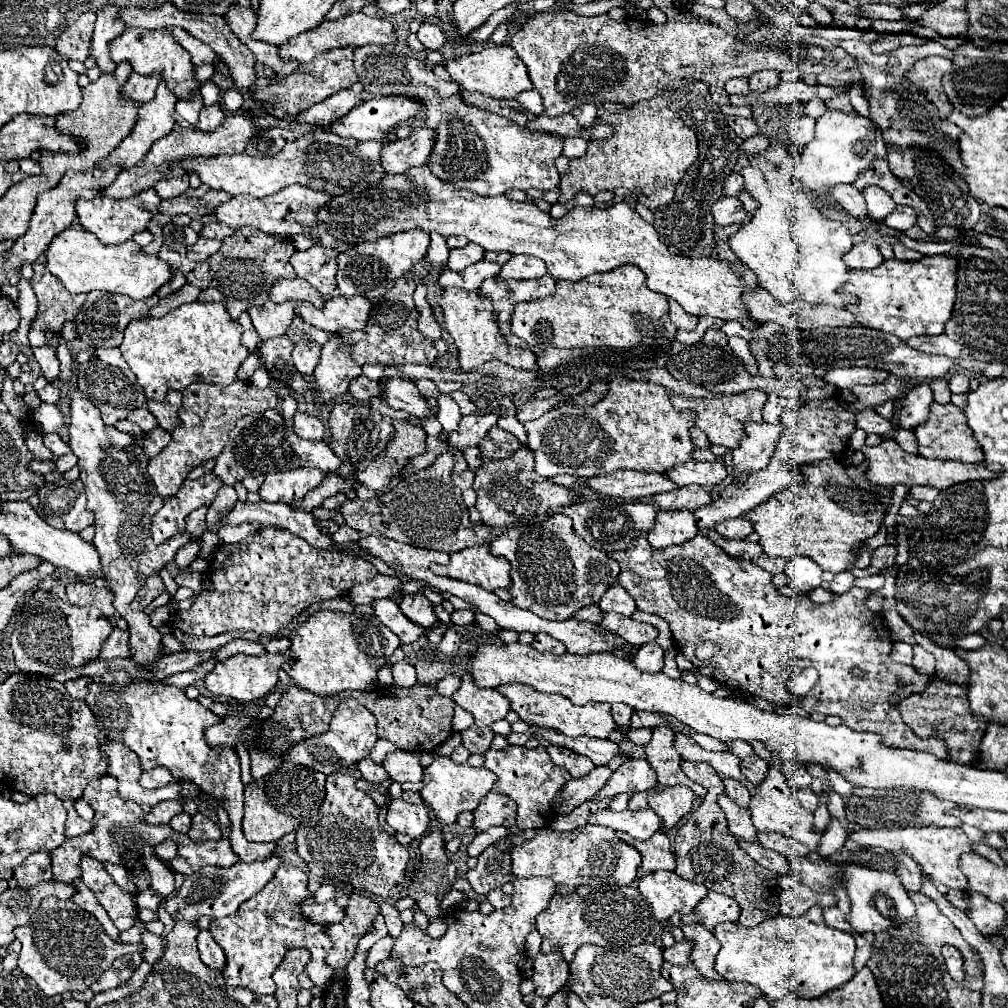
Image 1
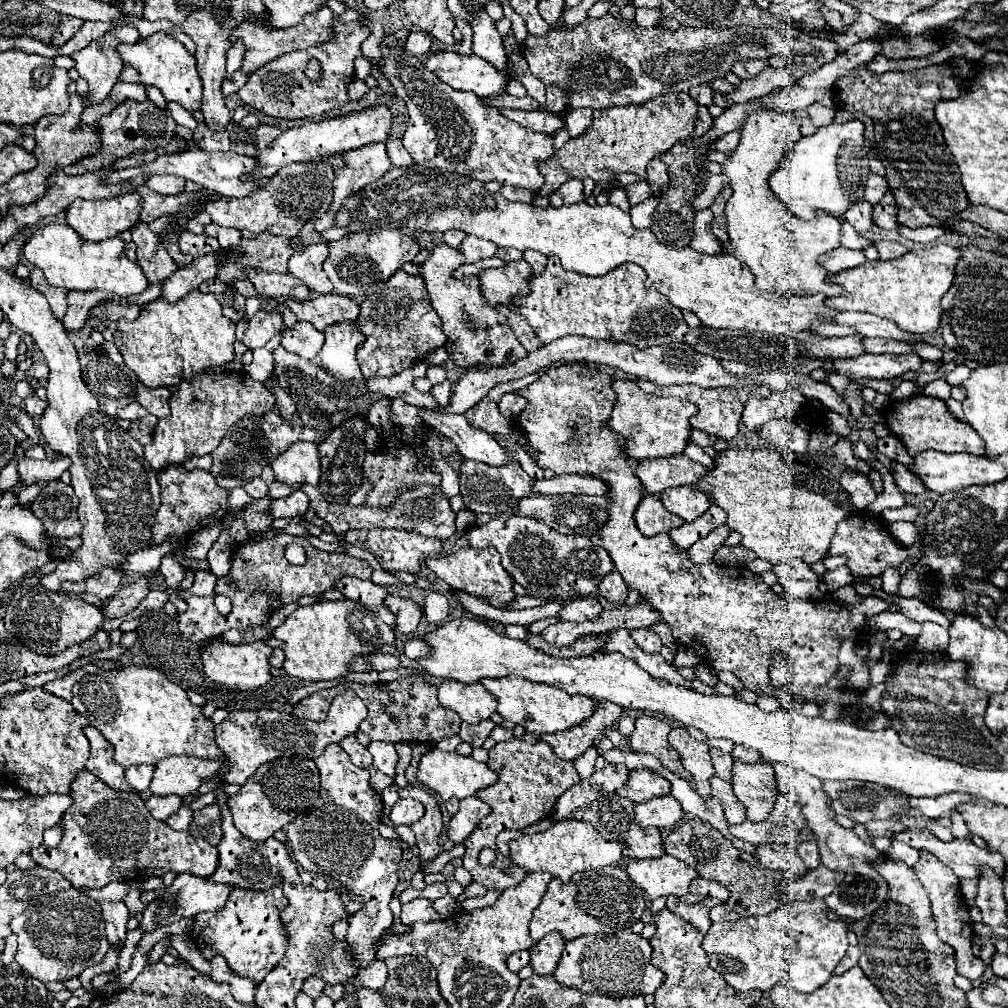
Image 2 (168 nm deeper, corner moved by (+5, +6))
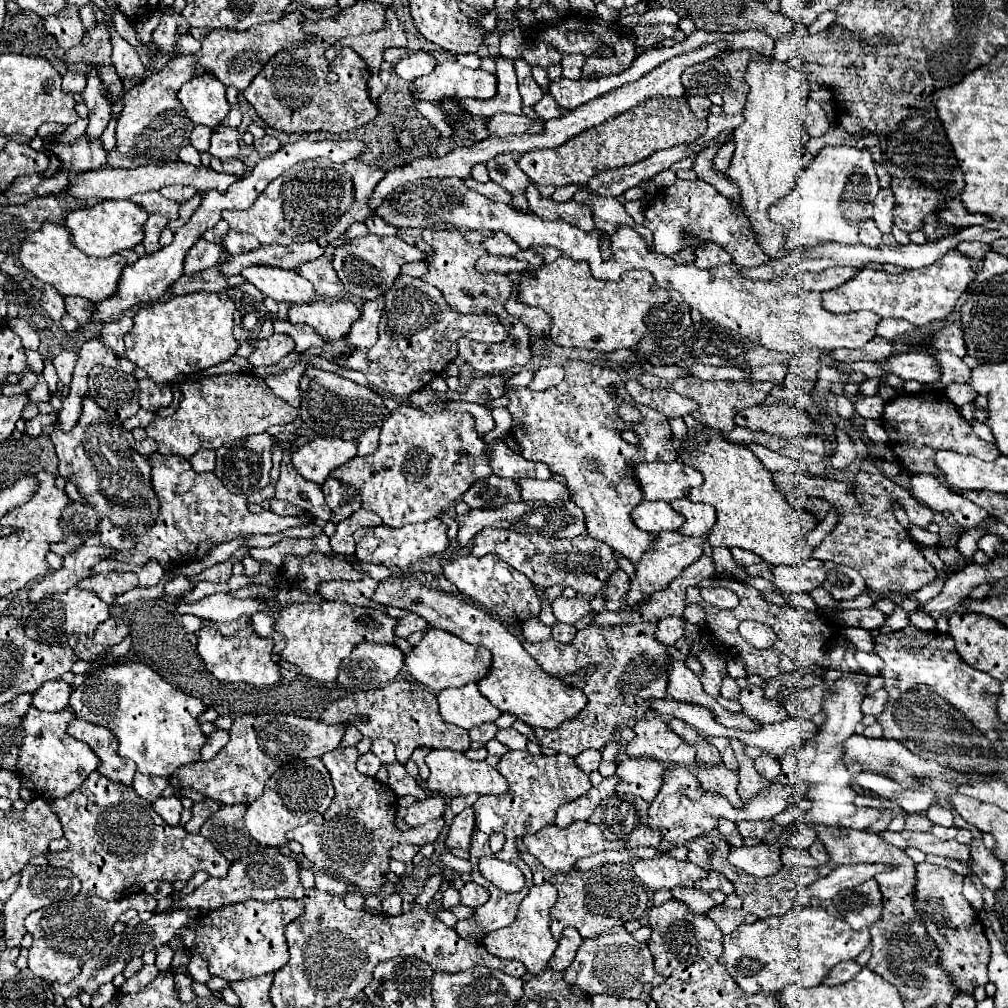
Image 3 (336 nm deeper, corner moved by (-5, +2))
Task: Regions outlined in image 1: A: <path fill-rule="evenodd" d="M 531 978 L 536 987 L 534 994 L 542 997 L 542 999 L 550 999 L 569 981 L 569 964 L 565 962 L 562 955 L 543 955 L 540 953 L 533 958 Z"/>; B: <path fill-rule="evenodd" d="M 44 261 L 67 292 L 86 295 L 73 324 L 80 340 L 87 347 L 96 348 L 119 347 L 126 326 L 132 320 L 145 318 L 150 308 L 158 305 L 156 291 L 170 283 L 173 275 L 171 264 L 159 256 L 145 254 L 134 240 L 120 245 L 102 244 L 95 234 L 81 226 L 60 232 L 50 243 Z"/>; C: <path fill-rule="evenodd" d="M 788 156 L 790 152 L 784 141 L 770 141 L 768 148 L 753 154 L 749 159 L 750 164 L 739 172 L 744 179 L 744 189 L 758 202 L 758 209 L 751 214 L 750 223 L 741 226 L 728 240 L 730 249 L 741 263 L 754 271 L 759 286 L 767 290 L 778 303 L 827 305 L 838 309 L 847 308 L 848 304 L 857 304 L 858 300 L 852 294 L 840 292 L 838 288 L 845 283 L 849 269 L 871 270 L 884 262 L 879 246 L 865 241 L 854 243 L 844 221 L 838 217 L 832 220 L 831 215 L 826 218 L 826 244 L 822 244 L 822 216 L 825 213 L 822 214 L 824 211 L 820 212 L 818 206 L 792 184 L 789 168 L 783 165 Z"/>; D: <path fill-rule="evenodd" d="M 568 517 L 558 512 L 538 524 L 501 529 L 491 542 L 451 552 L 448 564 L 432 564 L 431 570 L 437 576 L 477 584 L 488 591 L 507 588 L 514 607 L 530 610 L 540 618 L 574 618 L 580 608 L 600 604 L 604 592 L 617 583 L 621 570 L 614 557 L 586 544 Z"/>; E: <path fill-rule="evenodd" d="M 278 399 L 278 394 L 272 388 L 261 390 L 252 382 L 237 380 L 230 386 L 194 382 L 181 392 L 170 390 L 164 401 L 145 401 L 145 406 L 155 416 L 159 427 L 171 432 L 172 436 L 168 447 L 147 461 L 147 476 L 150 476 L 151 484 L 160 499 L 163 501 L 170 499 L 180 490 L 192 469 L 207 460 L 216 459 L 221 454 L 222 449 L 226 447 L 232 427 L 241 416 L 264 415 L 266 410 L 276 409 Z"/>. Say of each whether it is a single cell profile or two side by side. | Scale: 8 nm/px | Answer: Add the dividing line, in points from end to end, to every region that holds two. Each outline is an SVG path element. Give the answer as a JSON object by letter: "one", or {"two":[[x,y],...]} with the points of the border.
{"A":"one","B":{"two":[[155,293],[143,299],[133,299],[125,294],[101,290],[93,290],[86,295]]},"C":{"two":[[855,243],[841,258],[848,269]]},"D":{"two":[[489,543],[489,550],[496,556],[502,556],[510,565],[509,589]]},"E":{"two":[[181,392],[178,411],[180,423],[171,432]]}}

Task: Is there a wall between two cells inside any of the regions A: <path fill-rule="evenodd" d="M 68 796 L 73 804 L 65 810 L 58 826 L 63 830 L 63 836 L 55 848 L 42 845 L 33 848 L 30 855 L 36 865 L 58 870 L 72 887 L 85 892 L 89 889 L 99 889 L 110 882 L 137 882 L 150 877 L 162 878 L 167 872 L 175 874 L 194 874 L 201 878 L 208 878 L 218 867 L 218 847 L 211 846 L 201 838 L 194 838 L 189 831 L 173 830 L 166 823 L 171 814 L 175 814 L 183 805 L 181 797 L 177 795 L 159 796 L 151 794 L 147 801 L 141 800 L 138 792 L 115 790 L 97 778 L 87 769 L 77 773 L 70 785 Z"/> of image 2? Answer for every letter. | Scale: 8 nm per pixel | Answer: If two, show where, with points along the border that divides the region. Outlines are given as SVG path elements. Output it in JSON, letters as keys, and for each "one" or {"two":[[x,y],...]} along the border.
{"A":{"two":[[145,802],[146,809],[154,817],[165,821]]}}

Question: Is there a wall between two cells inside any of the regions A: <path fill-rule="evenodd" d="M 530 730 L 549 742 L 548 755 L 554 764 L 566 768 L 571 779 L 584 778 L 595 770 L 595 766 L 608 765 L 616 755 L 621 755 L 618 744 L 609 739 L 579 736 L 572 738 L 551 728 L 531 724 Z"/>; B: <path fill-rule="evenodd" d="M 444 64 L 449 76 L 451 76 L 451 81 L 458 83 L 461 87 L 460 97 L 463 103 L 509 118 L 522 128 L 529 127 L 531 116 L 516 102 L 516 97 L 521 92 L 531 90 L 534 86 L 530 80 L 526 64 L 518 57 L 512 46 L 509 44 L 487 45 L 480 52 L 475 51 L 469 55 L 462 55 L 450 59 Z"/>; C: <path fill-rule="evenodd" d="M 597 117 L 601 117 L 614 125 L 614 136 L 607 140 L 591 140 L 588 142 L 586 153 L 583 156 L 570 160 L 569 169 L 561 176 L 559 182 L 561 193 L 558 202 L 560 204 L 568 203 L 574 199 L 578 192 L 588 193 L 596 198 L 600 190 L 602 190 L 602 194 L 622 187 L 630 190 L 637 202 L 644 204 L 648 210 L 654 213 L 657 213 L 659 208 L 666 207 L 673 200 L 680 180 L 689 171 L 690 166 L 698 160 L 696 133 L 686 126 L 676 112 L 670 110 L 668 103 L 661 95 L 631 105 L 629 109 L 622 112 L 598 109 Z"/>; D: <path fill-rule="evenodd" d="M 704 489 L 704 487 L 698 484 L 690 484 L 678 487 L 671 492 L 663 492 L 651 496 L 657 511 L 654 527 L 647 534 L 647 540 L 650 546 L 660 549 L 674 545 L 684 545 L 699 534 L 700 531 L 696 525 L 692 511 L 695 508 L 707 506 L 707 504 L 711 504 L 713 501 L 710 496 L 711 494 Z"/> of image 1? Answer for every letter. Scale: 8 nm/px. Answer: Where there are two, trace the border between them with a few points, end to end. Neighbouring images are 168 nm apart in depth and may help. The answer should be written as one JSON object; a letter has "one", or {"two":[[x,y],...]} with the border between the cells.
{"A":{"two":[[550,745],[559,745],[585,755],[595,765]]},"B":{"two":[[461,89],[484,93],[492,97],[515,99]]},"C":"one","D":{"two":[[657,509],[689,509],[691,511]]}}

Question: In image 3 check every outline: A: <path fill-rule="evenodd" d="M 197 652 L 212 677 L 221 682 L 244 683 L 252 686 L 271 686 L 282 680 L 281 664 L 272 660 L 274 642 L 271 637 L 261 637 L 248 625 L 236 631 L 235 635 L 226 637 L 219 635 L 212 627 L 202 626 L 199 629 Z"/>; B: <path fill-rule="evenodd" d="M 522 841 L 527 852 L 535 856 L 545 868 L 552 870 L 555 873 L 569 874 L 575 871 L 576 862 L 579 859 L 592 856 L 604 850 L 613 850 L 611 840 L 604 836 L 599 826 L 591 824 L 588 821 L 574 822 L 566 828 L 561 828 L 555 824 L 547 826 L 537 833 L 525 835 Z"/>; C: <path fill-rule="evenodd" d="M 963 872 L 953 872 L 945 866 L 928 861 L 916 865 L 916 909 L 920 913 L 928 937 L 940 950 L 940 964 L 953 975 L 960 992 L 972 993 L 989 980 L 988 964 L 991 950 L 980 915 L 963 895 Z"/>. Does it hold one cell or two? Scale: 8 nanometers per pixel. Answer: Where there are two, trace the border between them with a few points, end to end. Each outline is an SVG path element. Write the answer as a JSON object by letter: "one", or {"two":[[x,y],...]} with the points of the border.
{"A":"one","B":"one","C":"one"}

